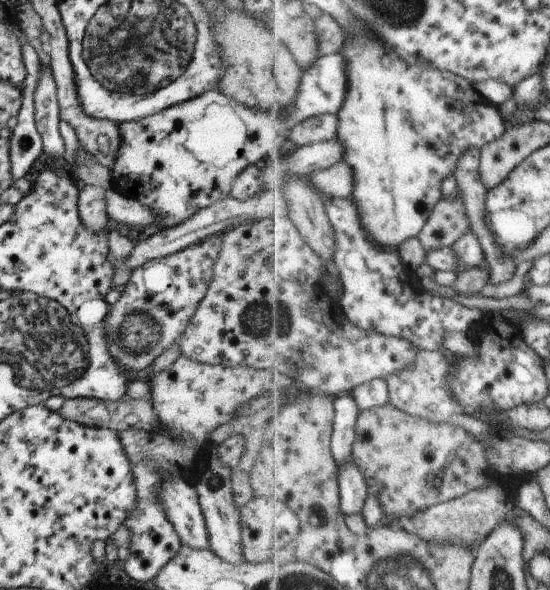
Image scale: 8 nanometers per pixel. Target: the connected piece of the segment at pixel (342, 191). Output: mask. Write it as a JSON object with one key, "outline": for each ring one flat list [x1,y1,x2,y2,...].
{"outline":[[344,160,330,168,313,172,309,181,327,198,349,199,354,192,354,171]]}

